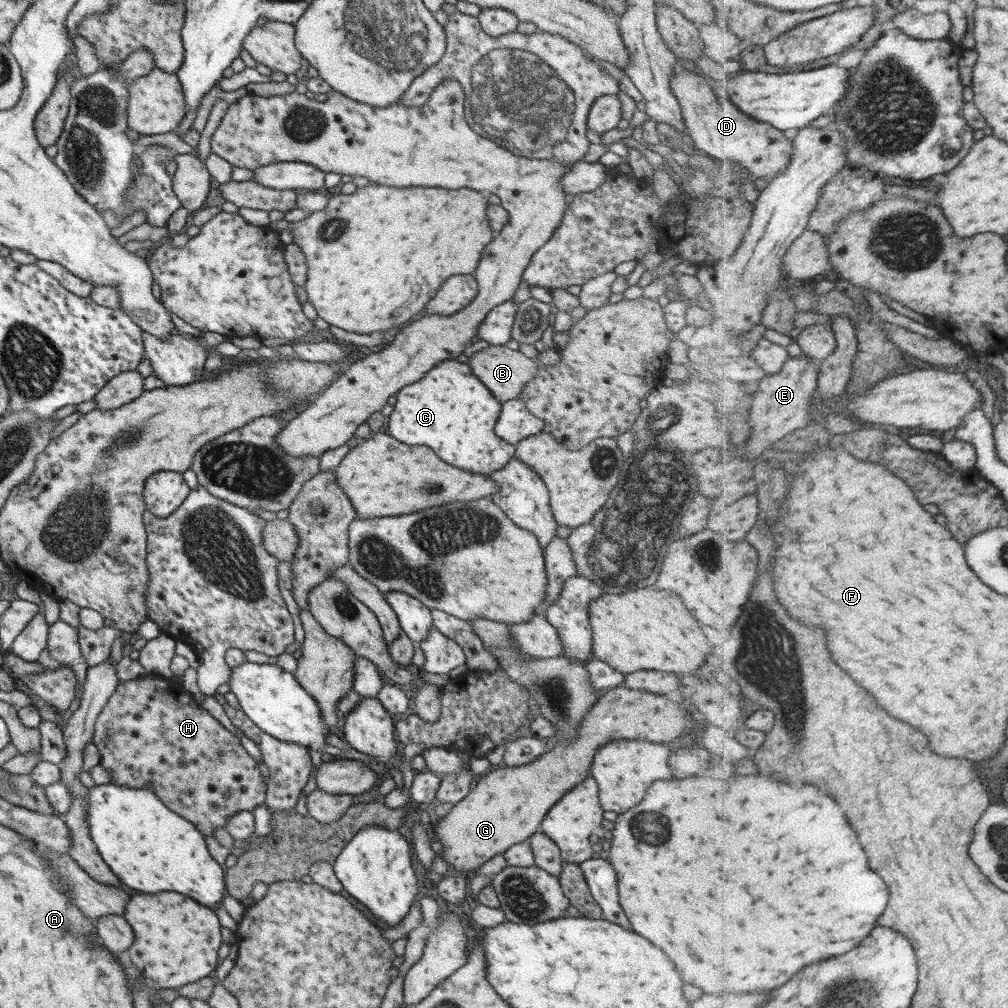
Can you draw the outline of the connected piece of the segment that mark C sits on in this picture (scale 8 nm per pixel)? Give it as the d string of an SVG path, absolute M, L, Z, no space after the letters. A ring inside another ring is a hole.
M455 359L442 360L434 368L431 368L421 380L415 384L407 384L407 388L401 388L395 396L393 410L387 418L387 434L395 440L401 440L411 446L429 446L437 456L459 470L473 472L473 474L488 475L493 471L503 468L514 453L512 444L499 440L493 434L493 424L499 416L499 401L489 394L489 390L469 372L467 364L458 362Z

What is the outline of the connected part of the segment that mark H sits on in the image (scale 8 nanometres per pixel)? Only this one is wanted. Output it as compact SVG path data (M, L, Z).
M144 675L140 678L118 683L104 704L103 709L97 714L94 727L95 730L93 730L91 740L99 753L98 764L109 772L110 783L133 789L149 788L167 808L170 808L175 814L182 816L185 820L194 823L194 827L203 836L206 834L213 836L212 833L217 827L225 828L225 823L227 823L227 819L231 815L241 811L251 811L255 806L264 805L266 784L263 783L263 777L261 777L257 762L247 754L235 735L229 733L215 718L212 718L199 706L188 692L182 688L179 680L165 680L154 675Z

